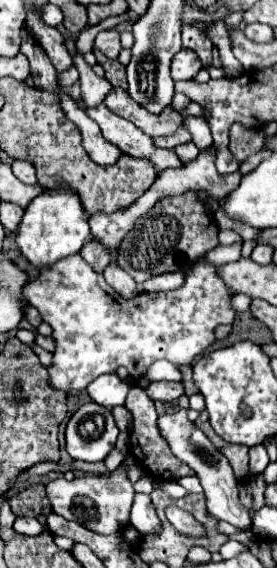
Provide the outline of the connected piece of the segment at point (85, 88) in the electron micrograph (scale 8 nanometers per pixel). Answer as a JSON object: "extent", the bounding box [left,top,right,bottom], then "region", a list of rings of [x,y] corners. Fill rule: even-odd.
{"extent":[71,48,111,108],"region":[[[77,48],[73,50],[71,56],[73,56],[73,62],[75,62],[79,74],[83,74],[79,82],[81,82],[81,100],[85,102],[85,106],[91,108],[91,106],[95,106],[97,102],[103,102],[103,98],[105,98],[107,92],[111,90],[111,84],[109,84],[105,78],[99,78],[99,76],[93,72],[93,68],[83,60],[83,54],[81,54]]]}

